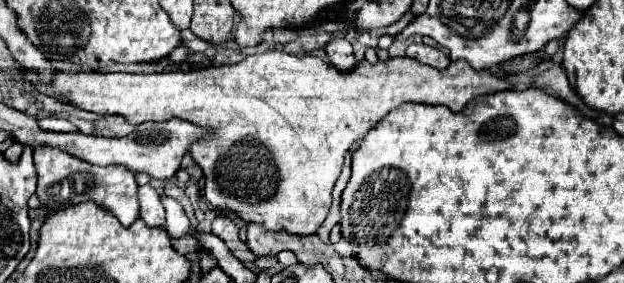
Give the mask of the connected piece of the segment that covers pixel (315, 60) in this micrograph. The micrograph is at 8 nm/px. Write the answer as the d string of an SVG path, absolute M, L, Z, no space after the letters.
M269 49L269 51L261 53L261 55L249 55L247 59L243 59L241 63L235 63L235 65L223 65L223 67L213 67L211 65L211 67L205 67L205 69L199 69L199 71L173 71L173 73L151 73L151 75L137 75L137 73L95 73L95 71L63 73L63 71L59 71L55 75L55 81L51 85L39 83L37 75L31 73L31 71L27 71L25 73L25 79L29 83L33 83L33 87L37 91L41 91L41 93L45 93L49 97L55 97L59 101L67 101L71 105L77 105L81 109L95 111L95 113L123 115L131 125L141 125L145 121L167 121L171 117L179 117L179 119L187 119L187 121L193 121L193 123L203 125L203 127L213 127L215 129L215 135L207 137L205 141L193 143L193 147L189 151L191 157L197 161L197 165L205 173L205 189L203 189L203 195L211 203L211 207L213 209L221 209L221 211L223 209L229 209L229 211L237 213L245 221L261 223L261 225L265 225L267 229L273 229L273 231L285 229L287 233L295 233L295 235L309 235L309 233L315 233L319 229L319 223L325 221L325 217L327 217L327 213L331 209L331 191L333 191L335 181L339 179L345 153L349 151L349 147L351 147L353 141L363 139L369 133L369 129L373 129L375 123L381 121L387 113L391 113L393 109L397 109L397 107L401 107L403 103L409 103L409 101L413 101L413 103L429 103L429 105L445 105L445 107L449 107L453 111L461 111L471 99L475 99L479 95L487 95L487 93L509 89L509 85L505 81L497 79L489 71L475 71L465 61L451 63L447 69L437 71L433 67L421 65L419 61L411 61L411 57L389 57L387 61L377 59L377 63L369 63L367 59L363 59L353 69L341 71L341 69L333 67L331 63L325 63L319 57L313 57L313 55L307 55L307 53L305 55L289 55L289 53L281 53L281 51L275 51L275 49Z

